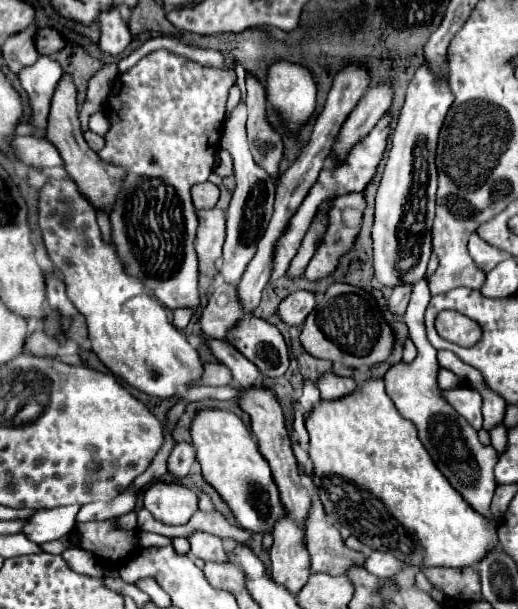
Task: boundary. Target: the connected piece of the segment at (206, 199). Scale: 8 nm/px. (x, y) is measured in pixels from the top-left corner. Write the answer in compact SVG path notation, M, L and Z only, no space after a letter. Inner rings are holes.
M202 182L192 188L192 202L194 202L194 208L198 208L198 210L214 208L218 202L218 196L220 196L220 190L212 182Z

